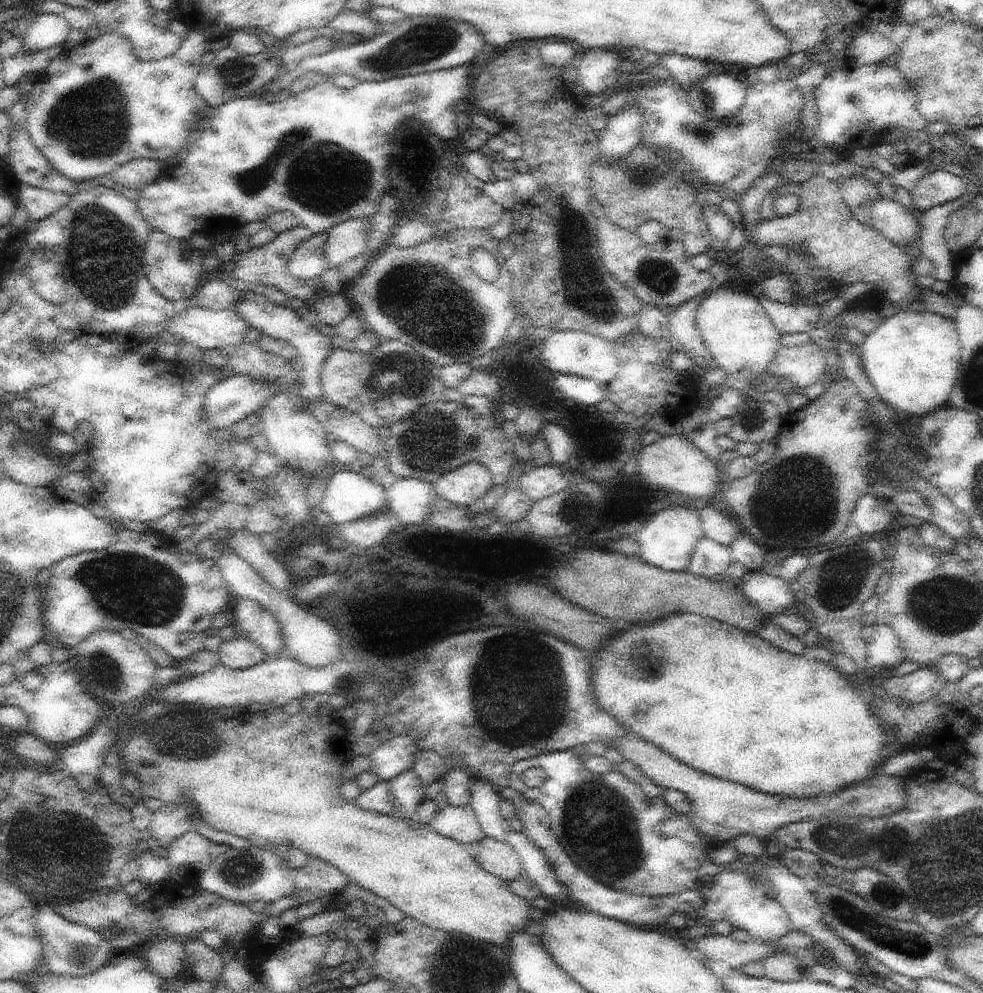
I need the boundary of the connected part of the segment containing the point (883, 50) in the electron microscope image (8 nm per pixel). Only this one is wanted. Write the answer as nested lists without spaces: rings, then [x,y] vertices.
[[[863,32],[853,40],[851,46],[851,62],[855,66],[869,66],[869,64],[883,64],[889,56],[895,56],[899,46],[889,42],[879,32]]]

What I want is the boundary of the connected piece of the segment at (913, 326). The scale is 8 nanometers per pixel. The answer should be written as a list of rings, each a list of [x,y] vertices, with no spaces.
[[[895,312],[887,316],[861,346],[861,362],[879,398],[901,416],[923,418],[947,404],[961,364],[955,322],[935,312]]]

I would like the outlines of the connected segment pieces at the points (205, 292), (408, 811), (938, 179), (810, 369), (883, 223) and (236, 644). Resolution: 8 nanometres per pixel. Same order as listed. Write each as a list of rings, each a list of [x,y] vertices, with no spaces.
[[[213,278],[213,280],[203,280],[195,296],[175,302],[175,308],[181,312],[187,312],[189,308],[197,306],[197,308],[221,312],[221,310],[233,310],[235,304],[237,304],[237,290],[229,288],[227,278],[223,280]]]
[[[407,770],[397,778],[393,778],[389,782],[389,792],[393,794],[395,806],[395,812],[391,816],[399,820],[411,820],[413,814],[419,812],[419,806],[425,802],[423,782],[413,770]]]
[[[933,170],[931,174],[923,176],[917,186],[911,192],[911,198],[917,206],[917,210],[923,214],[925,210],[937,206],[937,204],[945,204],[949,200],[961,198],[967,190],[967,182],[961,180],[955,174],[949,174],[945,170]]]
[[[809,344],[797,348],[781,346],[777,356],[767,366],[769,376],[783,378],[797,388],[809,388],[821,378],[821,374],[825,374],[825,370],[827,364],[821,344]]]
[[[881,198],[871,204],[871,222],[869,222],[879,234],[887,236],[897,246],[905,248],[917,248],[919,240],[919,224],[911,216],[911,210],[901,206],[895,198]]]
[[[235,636],[233,640],[221,642],[217,656],[219,656],[221,664],[231,670],[247,670],[247,668],[253,668],[267,660],[267,656],[259,644],[251,642],[249,638],[239,638],[239,636]]]

